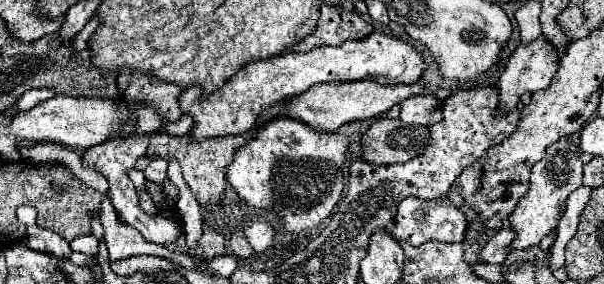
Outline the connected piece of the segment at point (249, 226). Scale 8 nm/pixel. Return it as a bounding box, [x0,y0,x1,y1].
[245,218,275,252]

